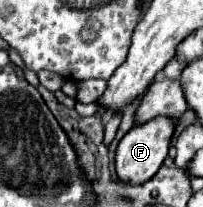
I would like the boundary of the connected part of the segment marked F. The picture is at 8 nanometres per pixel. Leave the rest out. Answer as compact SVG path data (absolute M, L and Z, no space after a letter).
M152 119L150 123L132 127L122 137L122 141L118 143L118 149L116 149L118 179L128 183L128 185L140 185L140 183L152 179L156 175L156 171L160 169L162 161L168 155L168 145L170 145L172 131L174 131L174 123L166 123L166 119Z

